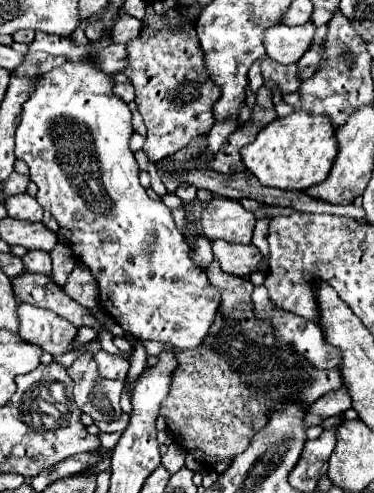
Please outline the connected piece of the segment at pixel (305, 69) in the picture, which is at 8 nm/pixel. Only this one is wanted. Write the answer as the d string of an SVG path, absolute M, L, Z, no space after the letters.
M325 26L317 28L313 44L311 44L309 50L303 54L303 58L297 62L301 78L311 76L311 74L315 72L315 68L319 68L319 62L321 62L321 42L323 42L323 38L325 38Z

